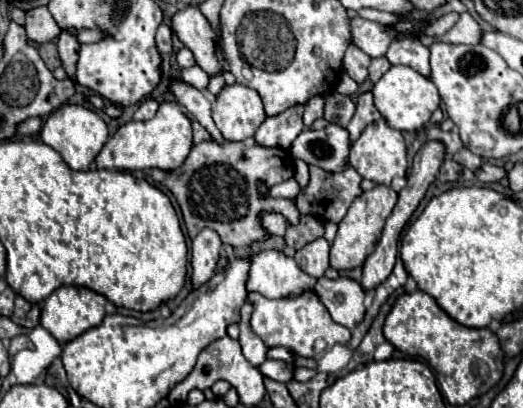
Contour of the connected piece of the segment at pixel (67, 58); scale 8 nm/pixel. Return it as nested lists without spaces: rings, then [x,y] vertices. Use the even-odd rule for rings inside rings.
[[[61,31],[59,35],[59,57],[63,63],[63,69],[67,73],[69,79],[75,79],[75,65],[77,65],[77,51],[79,51],[79,43],[71,33]]]

